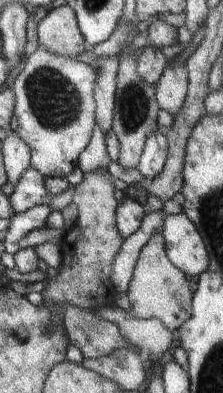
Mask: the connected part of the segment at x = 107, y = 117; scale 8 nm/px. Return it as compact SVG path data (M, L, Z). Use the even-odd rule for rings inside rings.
M119 55L104 57L97 63L97 84L94 98L96 100L95 122L105 136L112 129L117 84Z

